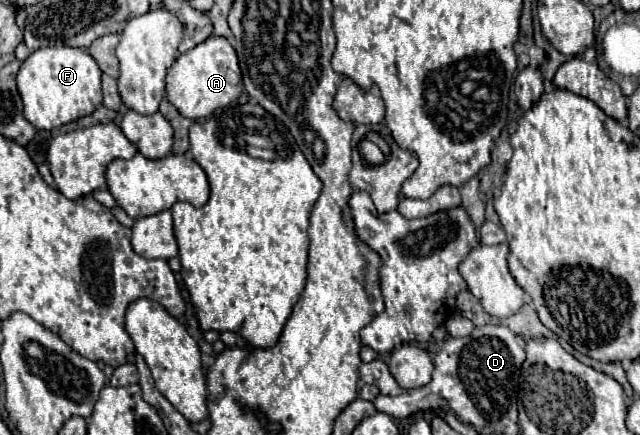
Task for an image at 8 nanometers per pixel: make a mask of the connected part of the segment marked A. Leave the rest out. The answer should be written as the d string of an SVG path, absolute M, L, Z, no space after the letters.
M218 35L208 37L204 43L180 55L166 75L168 101L188 119L208 117L218 107L226 107L238 101L242 89L244 85L242 85L242 73L236 51L226 37L218 37Z

